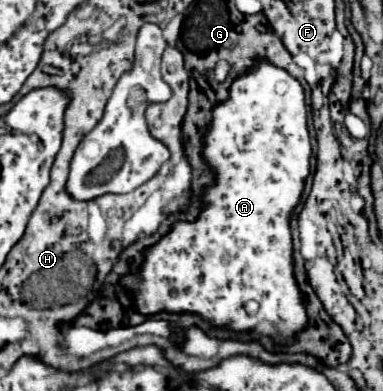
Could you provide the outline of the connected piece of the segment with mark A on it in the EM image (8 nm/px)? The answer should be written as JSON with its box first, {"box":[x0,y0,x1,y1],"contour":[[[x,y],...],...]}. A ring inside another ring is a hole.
{"box":[122,60,312,342],"contour":[[[260,60],[256,70],[240,76],[232,82],[230,86],[230,96],[226,100],[226,104],[218,104],[214,108],[214,120],[212,120],[212,128],[210,132],[206,132],[206,152],[202,152],[206,156],[206,162],[210,164],[210,168],[214,168],[216,172],[216,184],[206,192],[204,200],[206,206],[200,212],[196,222],[178,222],[174,224],[174,230],[170,234],[166,234],[158,244],[154,244],[152,248],[144,250],[144,266],[140,274],[128,274],[122,278],[122,284],[126,288],[130,288],[134,292],[134,300],[136,300],[136,308],[142,314],[156,314],[162,310],[170,310],[170,312],[196,312],[200,316],[204,316],[208,322],[212,322],[214,326],[230,326],[232,330],[254,330],[262,320],[268,320],[274,330],[276,336],[282,342],[292,342],[292,336],[302,330],[306,326],[306,310],[302,304],[302,294],[298,290],[298,284],[294,280],[294,270],[292,270],[292,236],[288,232],[290,228],[290,214],[294,210],[294,206],[300,200],[302,188],[304,188],[304,180],[310,172],[310,154],[312,154],[312,146],[310,146],[310,134],[308,134],[308,126],[306,126],[306,104],[304,104],[304,90],[300,86],[298,80],[294,80],[286,70],[272,66],[266,60]]]}

